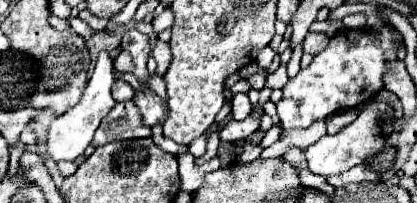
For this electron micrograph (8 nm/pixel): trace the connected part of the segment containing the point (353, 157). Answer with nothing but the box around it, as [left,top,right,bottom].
[304,102,392,176]

